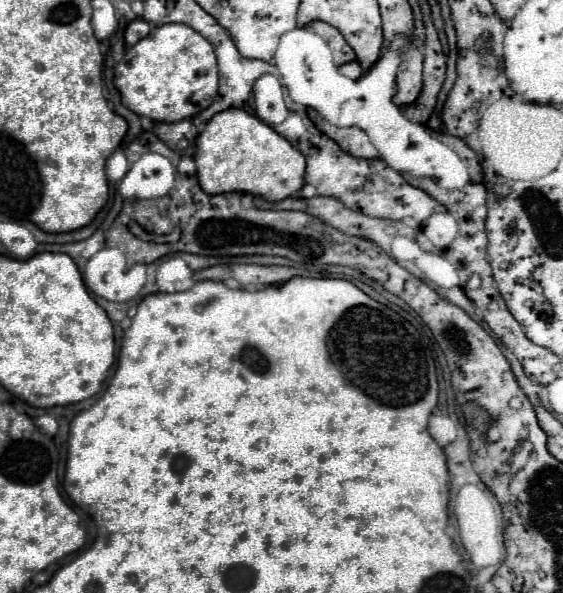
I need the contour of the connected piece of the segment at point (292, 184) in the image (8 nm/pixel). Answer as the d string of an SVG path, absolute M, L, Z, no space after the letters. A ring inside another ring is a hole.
M246 110L218 112L196 140L196 176L206 194L244 192L270 202L294 196L304 186L306 160L272 126L262 124Z

